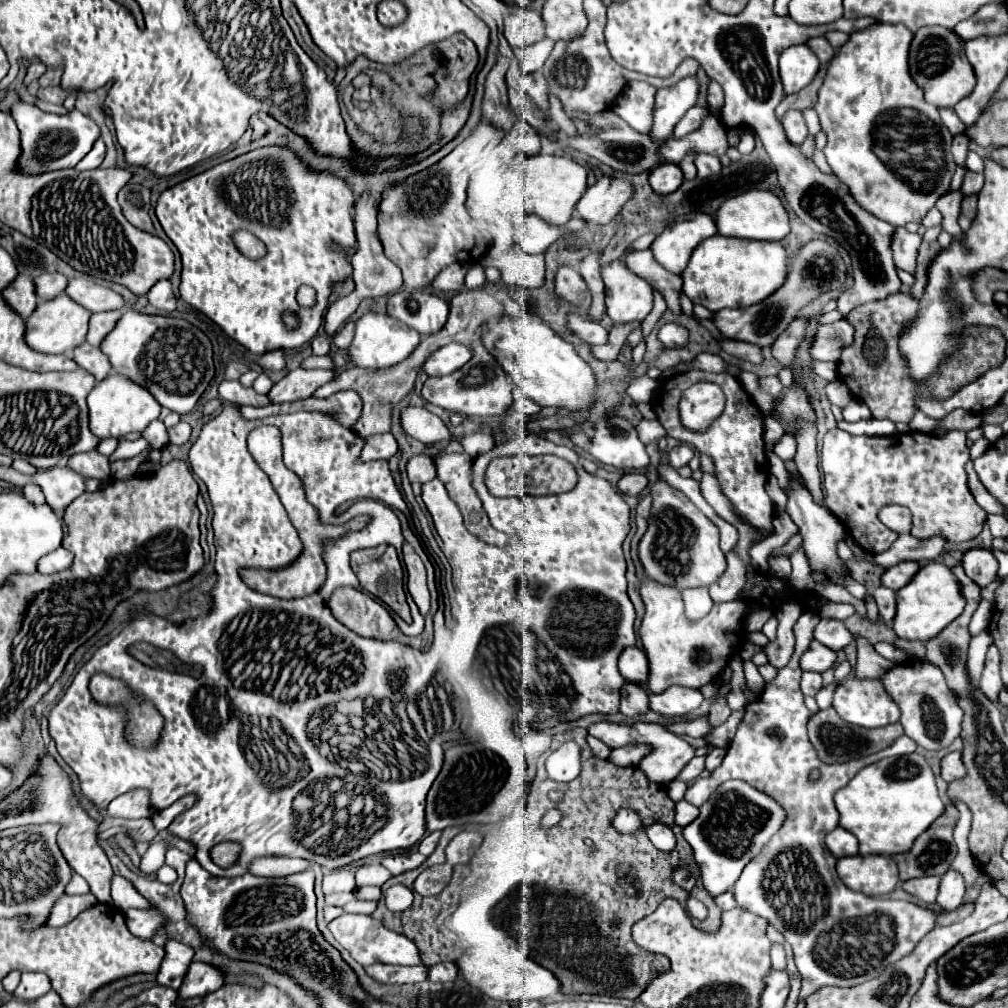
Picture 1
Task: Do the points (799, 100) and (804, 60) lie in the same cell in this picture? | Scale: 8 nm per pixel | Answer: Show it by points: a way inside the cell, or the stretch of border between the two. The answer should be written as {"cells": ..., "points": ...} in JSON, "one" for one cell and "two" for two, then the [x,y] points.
{"cells":"two","points":[[785,94],[794,94],[798,93],[798,91],[801,91],[802,89],[805,89],[817,77],[818,71],[821,69],[821,66]]}

